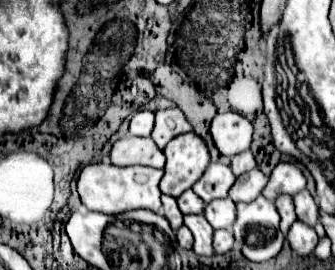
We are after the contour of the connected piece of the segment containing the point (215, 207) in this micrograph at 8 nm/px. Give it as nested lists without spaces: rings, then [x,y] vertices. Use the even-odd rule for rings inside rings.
[[[215,199],[205,205],[203,215],[213,229],[231,229],[235,223],[235,203],[229,199]]]

